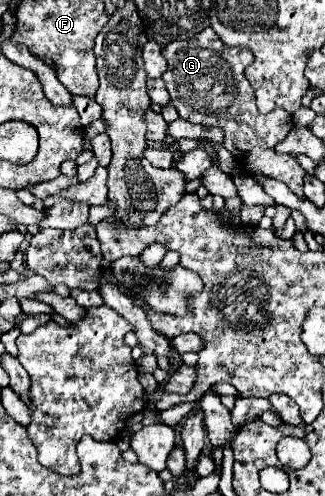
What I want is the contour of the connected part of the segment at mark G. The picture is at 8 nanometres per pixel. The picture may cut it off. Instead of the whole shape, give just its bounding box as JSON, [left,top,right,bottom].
[162,27,306,199]

